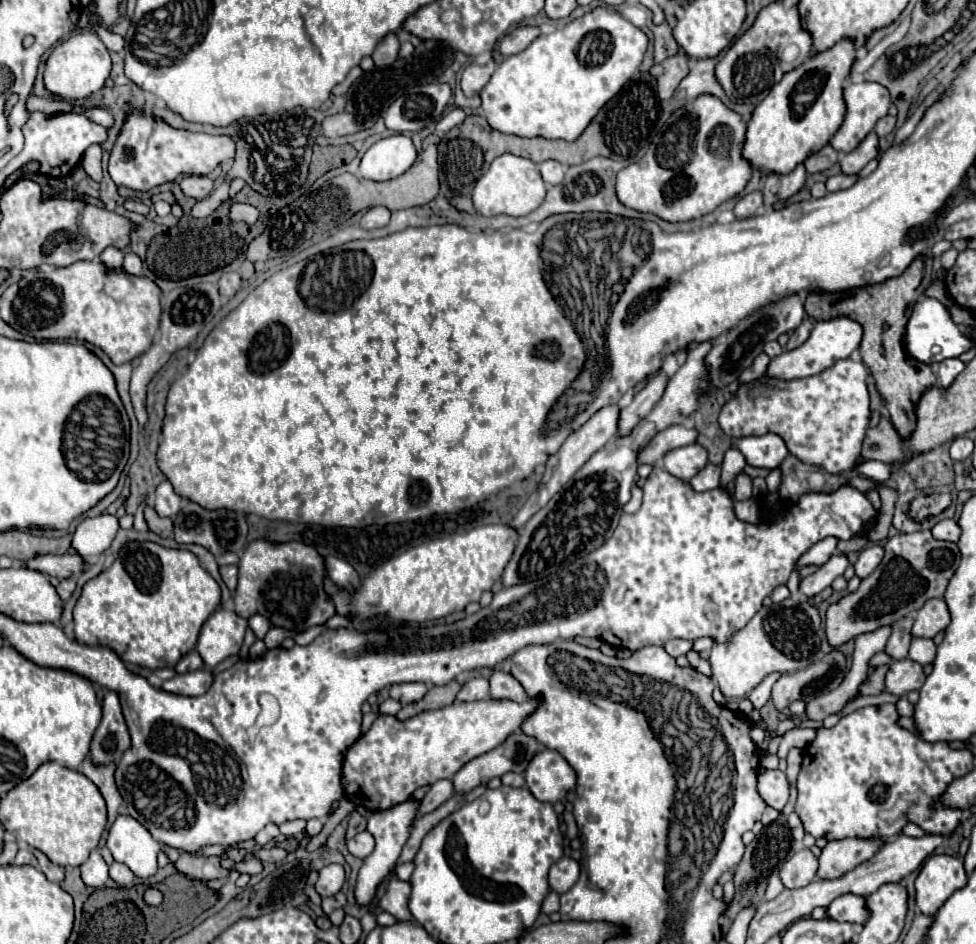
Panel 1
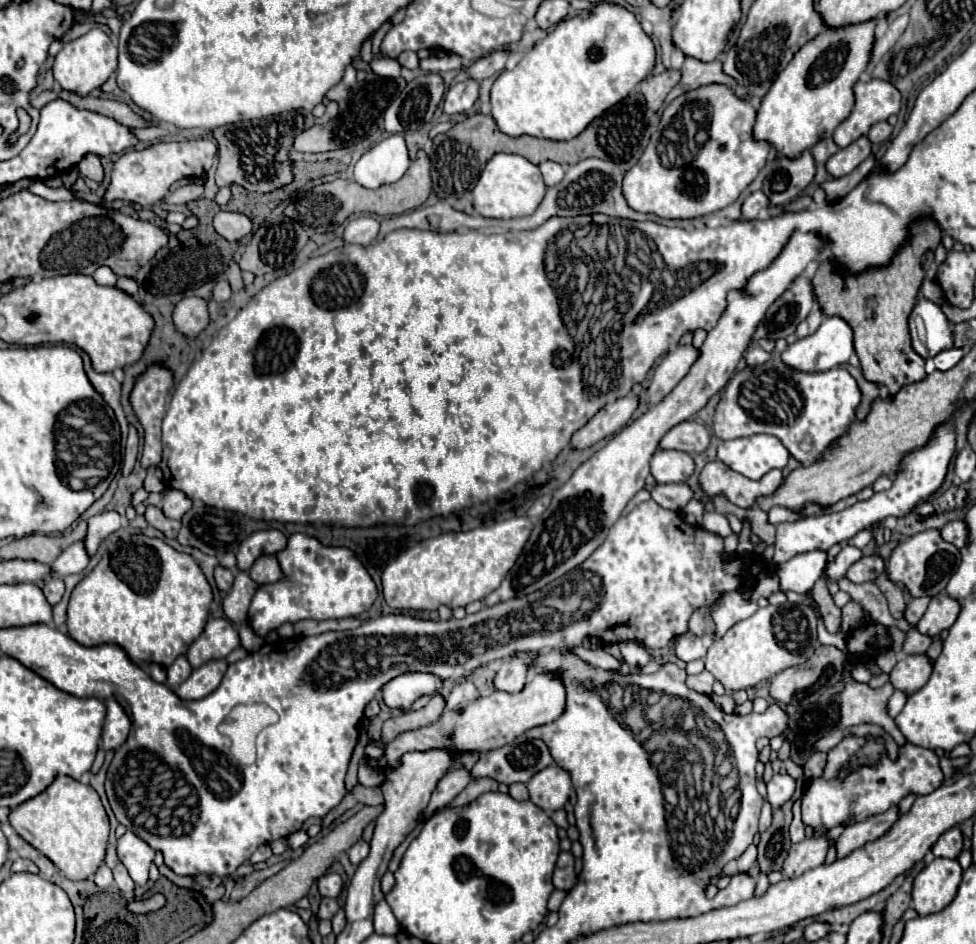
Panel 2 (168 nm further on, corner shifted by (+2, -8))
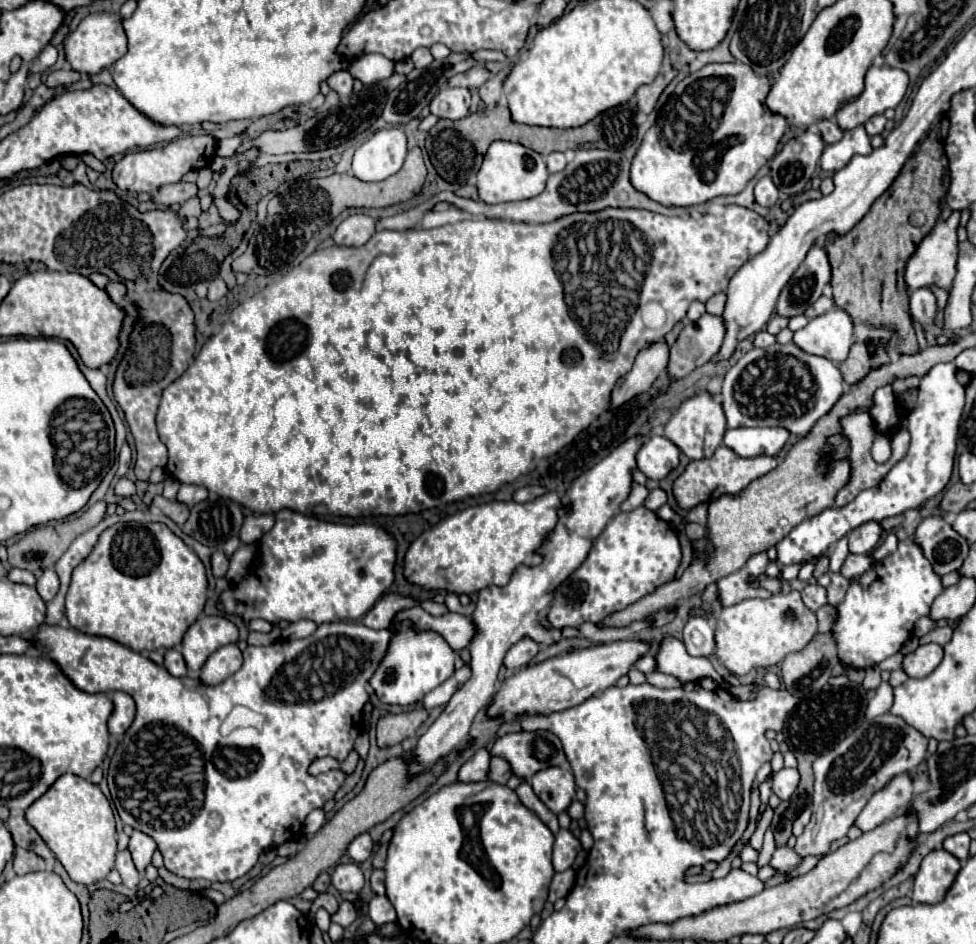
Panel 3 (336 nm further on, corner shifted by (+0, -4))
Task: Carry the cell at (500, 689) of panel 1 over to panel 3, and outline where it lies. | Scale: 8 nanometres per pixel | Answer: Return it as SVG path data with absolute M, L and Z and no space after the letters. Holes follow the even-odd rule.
M522 639L520 643L516 643L516 645L512 645L510 649L508 649L508 653L506 653L506 657L504 657L504 667L506 669L520 669L520 667L524 667L524 665L528 665L534 657L536 657L536 653L538 653L540 649L538 649L538 643L536 641L532 641L532 639Z

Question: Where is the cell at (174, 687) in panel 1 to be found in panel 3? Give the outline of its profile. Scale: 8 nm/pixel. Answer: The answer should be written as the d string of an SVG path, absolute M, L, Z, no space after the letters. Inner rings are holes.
M232 643L228 647L220 647L216 653L208 657L204 667L200 669L198 679L204 685L218 685L224 679L228 679L230 675L234 675L240 669L240 665L242 665L242 653Z

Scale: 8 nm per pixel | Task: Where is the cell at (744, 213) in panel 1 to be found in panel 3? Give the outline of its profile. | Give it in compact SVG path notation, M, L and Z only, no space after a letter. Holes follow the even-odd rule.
M762 177L754 187L756 203L762 207L772 207L778 201L778 189L770 177Z

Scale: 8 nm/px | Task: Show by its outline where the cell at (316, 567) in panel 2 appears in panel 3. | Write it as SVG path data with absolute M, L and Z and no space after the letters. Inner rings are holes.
M284 509L284 511L280 511L278 515L276 515L276 525L272 527L272 531L268 531L262 539L260 539L260 543L258 543L258 547L260 547L260 565L258 565L258 569L252 569L250 573L248 573L248 577L244 577L238 585L234 585L234 587L230 587L228 591L224 591L222 593L222 597L220 597L220 607L224 609L224 611L228 611L228 613L238 613L238 615L242 615L244 619L266 619L266 621L270 621L270 623L278 623L280 619L284 619L284 621L300 621L300 619L310 619L310 621L314 621L314 623L332 623L332 621L344 621L344 619L360 619L360 617L364 617L370 609L372 609L372 605L384 595L384 593L388 593L388 587L392 585L392 581L394 581L394 561L396 561L396 543L394 543L394 539L392 539L392 535L388 535L384 529L380 529L380 527L376 527L376 525L334 525L334 523L326 523L326 521L320 521L320 519L314 519L314 517L306 517L306 515L302 515L302 513L296 513L296 511L288 511L288 509Z

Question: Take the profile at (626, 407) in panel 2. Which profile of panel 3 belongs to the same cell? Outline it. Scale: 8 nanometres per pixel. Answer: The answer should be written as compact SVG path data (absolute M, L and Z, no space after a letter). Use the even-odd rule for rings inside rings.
M664 341L654 343L652 347L640 351L632 371L616 383L610 399L610 409L622 407L642 391L648 391L654 379L666 369L666 365L668 365L668 345Z

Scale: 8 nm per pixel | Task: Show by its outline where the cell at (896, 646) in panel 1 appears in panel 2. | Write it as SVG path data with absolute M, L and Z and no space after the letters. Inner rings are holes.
M910 629L910 631L906 633L906 643L904 643L904 649L902 649L902 651L908 653L908 655L926 653L930 645L932 645L932 637L922 635L922 633L916 631L916 629Z

